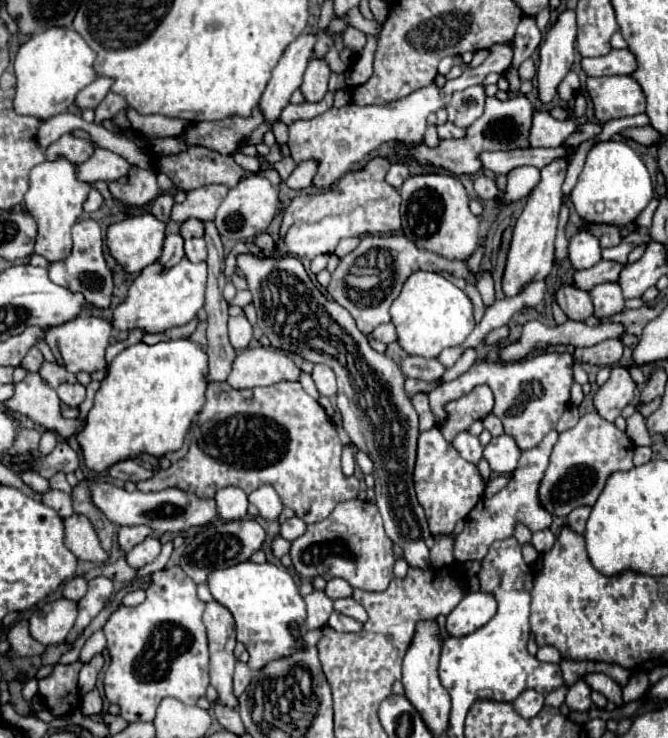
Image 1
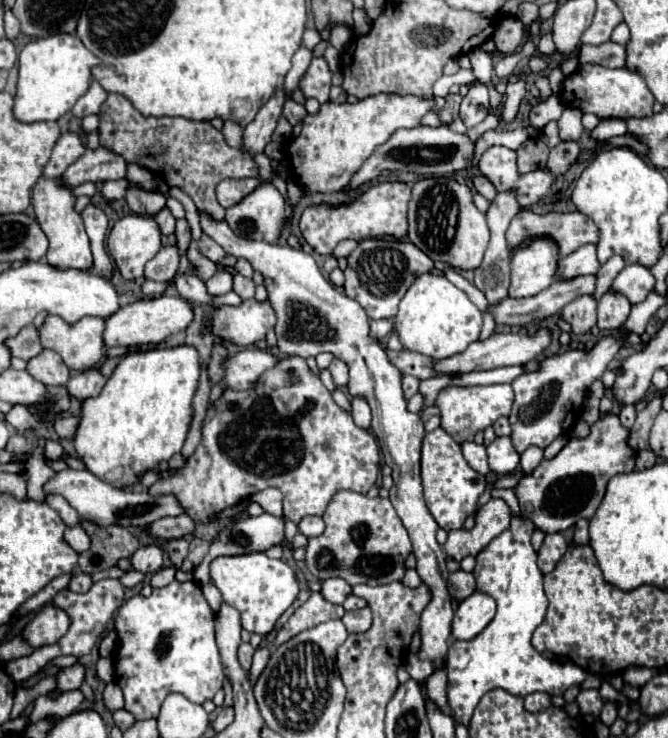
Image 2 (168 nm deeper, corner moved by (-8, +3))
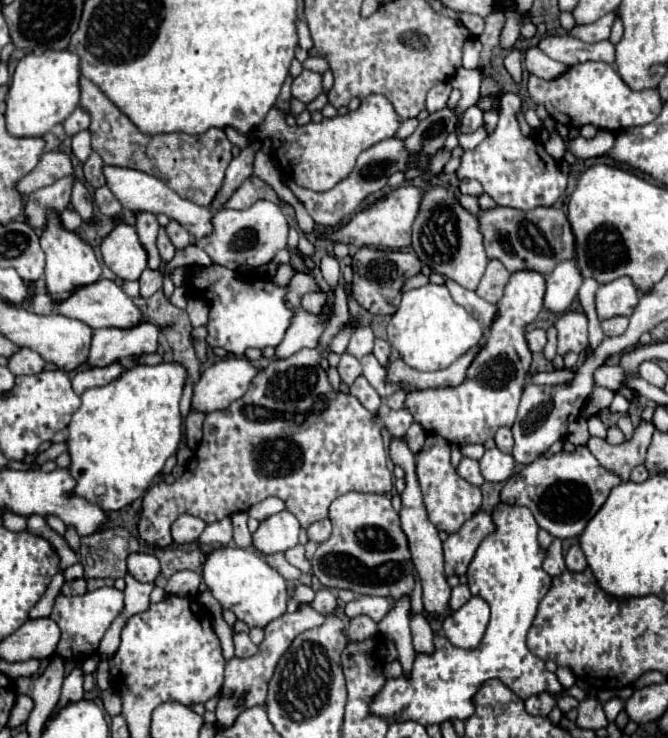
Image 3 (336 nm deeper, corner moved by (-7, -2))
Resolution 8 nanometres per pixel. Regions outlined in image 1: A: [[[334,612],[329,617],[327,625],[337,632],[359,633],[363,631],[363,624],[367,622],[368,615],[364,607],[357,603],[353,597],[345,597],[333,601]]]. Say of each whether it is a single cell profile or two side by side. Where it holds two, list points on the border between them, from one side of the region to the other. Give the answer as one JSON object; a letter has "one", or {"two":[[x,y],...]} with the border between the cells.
{"A":{"two":[[335,611],[352,616],[362,624]]}}

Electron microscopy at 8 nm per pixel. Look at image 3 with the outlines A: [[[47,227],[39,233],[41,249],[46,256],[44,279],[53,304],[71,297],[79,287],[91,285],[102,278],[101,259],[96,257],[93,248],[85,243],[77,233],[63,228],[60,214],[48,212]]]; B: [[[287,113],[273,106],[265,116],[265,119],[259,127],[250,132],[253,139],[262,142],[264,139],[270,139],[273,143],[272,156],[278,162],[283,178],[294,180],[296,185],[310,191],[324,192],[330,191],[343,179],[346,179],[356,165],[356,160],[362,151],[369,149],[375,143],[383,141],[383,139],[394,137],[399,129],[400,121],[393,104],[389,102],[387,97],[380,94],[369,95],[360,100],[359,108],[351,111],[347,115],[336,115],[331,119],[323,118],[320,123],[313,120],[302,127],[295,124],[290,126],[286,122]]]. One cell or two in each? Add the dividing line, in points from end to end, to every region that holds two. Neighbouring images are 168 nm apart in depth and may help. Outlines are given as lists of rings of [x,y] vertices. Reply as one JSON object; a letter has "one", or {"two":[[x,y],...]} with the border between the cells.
{"A":"one","B":"one"}

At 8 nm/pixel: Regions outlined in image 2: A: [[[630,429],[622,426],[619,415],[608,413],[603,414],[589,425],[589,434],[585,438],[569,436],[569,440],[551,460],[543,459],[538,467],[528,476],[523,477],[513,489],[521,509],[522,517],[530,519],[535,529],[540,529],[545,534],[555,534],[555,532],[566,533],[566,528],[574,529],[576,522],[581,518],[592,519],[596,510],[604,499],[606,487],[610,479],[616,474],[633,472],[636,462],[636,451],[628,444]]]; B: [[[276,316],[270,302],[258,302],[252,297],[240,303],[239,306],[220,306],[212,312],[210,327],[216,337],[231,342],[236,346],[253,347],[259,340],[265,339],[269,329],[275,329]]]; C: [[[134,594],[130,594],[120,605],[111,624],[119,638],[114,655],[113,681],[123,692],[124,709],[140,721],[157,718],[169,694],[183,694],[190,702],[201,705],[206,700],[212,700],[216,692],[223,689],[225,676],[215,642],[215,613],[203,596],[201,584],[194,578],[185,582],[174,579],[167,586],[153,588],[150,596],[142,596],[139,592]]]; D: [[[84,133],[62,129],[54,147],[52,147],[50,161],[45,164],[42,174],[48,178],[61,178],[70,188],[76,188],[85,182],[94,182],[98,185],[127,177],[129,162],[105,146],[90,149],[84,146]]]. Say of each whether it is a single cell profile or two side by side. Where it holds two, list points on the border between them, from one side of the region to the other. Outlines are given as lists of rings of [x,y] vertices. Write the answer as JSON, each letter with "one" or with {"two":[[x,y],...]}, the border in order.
{"A":"one","B":"one","C":"one","D":{"two":[[87,148],[61,174],[61,177]]}}

